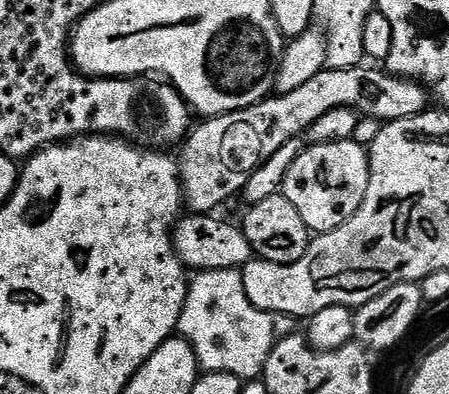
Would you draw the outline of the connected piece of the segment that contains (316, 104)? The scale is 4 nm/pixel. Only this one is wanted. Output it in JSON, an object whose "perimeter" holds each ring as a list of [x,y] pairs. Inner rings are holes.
{"perimeter":[[[367,64],[324,68],[321,72],[317,72],[317,76],[313,76],[313,80],[301,84],[301,88],[297,88],[293,92],[275,94],[244,110],[200,121],[200,126],[198,123],[188,133],[185,145],[182,147],[184,150],[183,158],[181,157],[181,177],[186,205],[191,206],[190,209],[196,214],[210,214],[218,211],[217,208],[222,202],[229,201],[234,194],[238,195],[242,191],[253,176],[253,172],[257,172],[261,168],[261,164],[265,164],[265,160],[269,160],[269,156],[273,156],[273,152],[277,152],[277,148],[285,148],[285,144],[289,144],[289,140],[300,137],[313,123],[321,120],[321,116],[325,116],[325,112],[329,112],[333,108],[357,110],[360,115],[376,118],[384,123],[417,116],[428,109],[428,106],[429,91],[427,87],[413,78],[399,78],[396,74],[388,74],[383,68],[370,70]]]}

